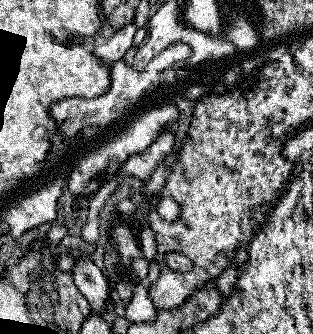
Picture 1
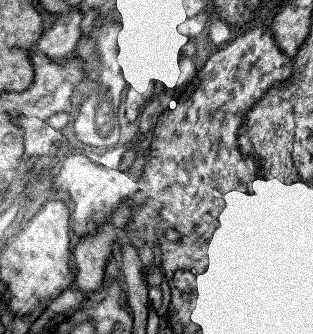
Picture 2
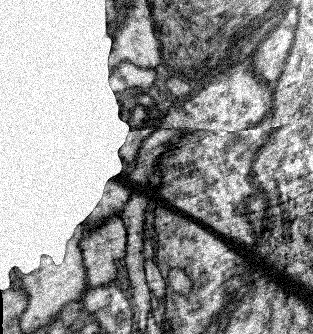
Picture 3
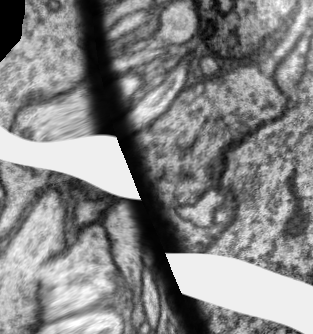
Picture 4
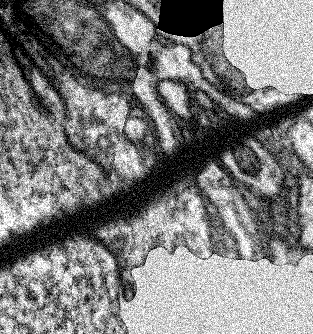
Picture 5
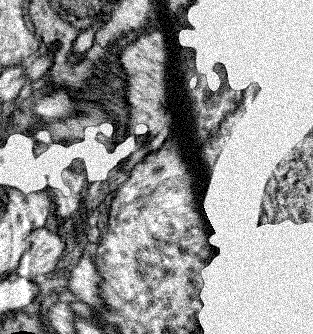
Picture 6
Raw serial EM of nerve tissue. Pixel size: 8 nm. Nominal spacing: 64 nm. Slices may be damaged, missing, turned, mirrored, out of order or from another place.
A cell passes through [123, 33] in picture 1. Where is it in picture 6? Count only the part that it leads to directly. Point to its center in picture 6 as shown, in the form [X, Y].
[9, 83]

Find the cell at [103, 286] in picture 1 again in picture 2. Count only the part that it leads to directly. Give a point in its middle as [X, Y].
[116, 326]

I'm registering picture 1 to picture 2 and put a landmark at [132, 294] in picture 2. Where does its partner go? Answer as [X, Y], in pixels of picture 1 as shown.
[105, 251]

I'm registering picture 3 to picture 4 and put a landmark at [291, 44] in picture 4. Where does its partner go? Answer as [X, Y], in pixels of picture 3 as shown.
[282, 18]

